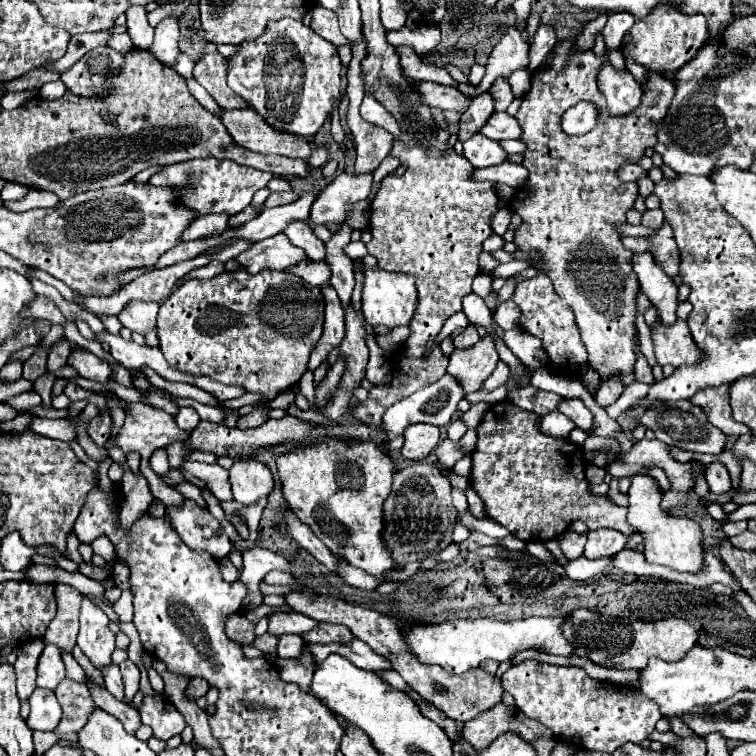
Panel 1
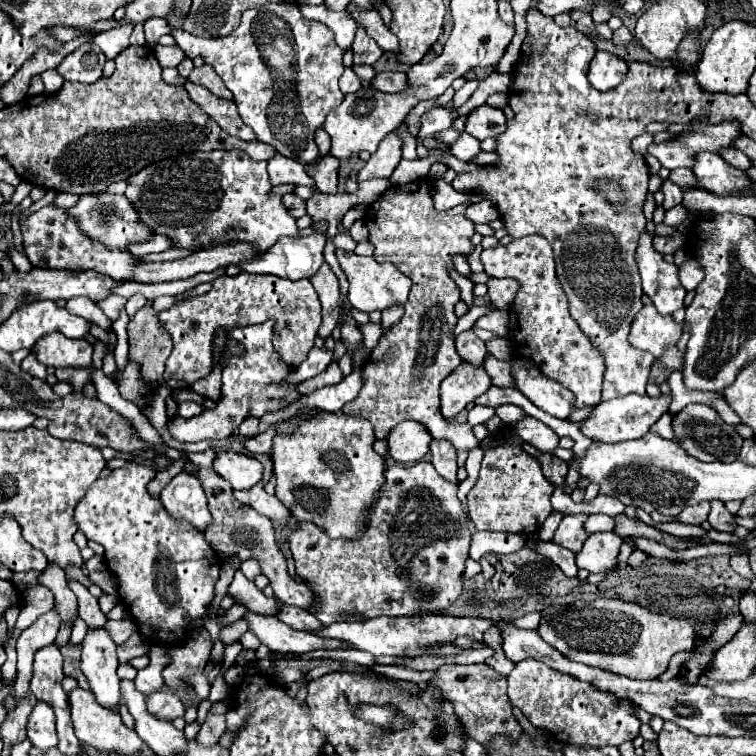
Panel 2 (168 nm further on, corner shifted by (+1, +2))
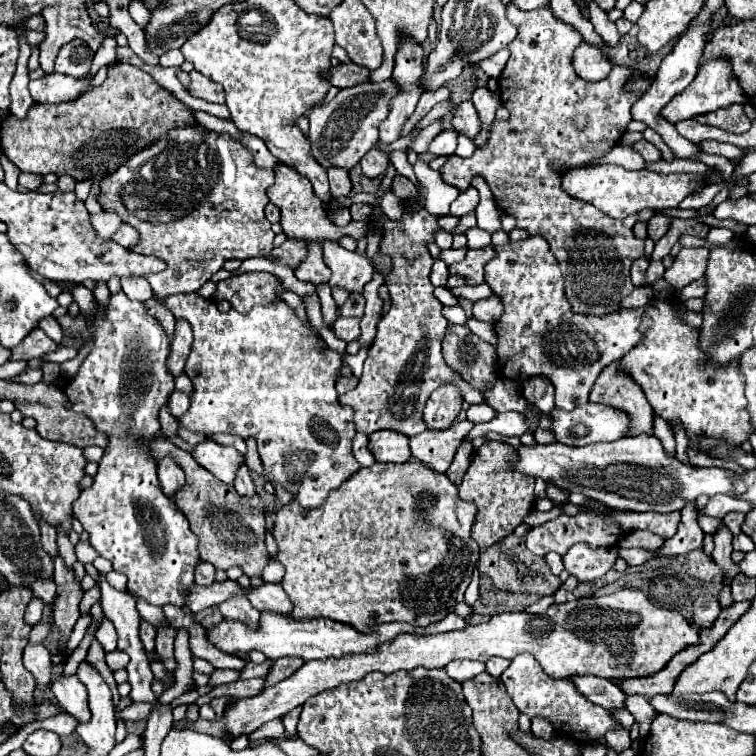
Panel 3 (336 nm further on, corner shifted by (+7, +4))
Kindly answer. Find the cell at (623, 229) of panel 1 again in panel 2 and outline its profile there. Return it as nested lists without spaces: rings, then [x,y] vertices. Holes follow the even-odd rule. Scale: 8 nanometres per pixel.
[[[680,204],[668,211],[665,211],[666,218],[664,219],[663,223],[668,226],[678,227],[679,224],[681,224],[686,218],[687,213],[688,211],[686,208]]]

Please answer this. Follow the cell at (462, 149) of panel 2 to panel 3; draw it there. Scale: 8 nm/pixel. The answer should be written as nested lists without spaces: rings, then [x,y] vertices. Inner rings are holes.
[[[444,130],[434,138],[428,152],[434,156],[450,156],[456,152],[456,146],[458,146],[458,134],[454,130]]]

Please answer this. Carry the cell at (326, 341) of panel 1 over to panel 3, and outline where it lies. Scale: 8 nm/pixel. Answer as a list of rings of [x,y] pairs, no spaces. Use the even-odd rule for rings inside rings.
[[[310,242],[310,246],[308,246],[308,258],[296,268],[296,278],[302,280],[302,282],[312,282],[316,286],[330,280],[330,268],[324,262],[322,244]]]

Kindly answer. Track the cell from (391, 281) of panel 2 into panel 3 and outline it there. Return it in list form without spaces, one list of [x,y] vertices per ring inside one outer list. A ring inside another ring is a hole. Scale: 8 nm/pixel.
[[[326,242],[322,246],[324,250],[324,262],[332,270],[330,288],[344,288],[350,294],[358,292],[362,294],[364,286],[372,280],[372,264],[366,260],[366,256],[350,252],[342,248],[338,242]]]

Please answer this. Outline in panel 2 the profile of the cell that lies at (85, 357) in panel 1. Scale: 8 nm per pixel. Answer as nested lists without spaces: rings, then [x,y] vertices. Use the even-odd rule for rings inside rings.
[[[46,334],[40,338],[34,346],[32,352],[36,354],[38,362],[44,366],[54,366],[54,368],[86,368],[92,362],[92,344],[86,340],[72,340],[64,338],[64,334]]]

